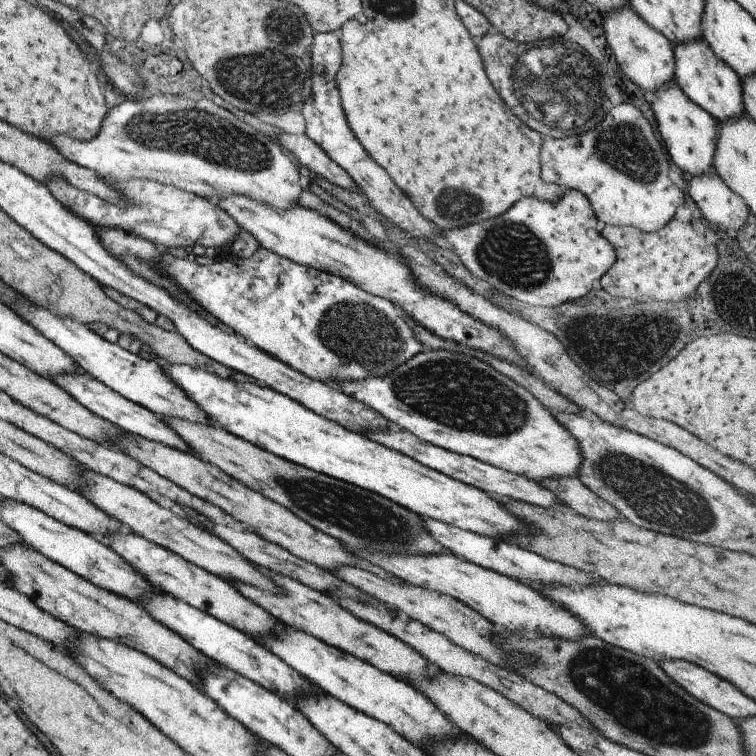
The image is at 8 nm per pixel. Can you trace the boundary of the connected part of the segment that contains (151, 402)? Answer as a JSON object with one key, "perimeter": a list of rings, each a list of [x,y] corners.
{"perimeter":[[[22,296],[21,301],[15,305],[5,305],[13,309],[26,323],[35,327],[48,341],[68,354],[91,378],[98,380],[112,391],[127,400],[146,408],[161,418],[181,419],[211,425],[206,414],[177,386],[164,372],[161,371],[160,362],[150,358],[140,358],[138,355],[121,348],[117,343],[110,343],[91,332],[86,325],[77,321],[58,317],[46,308],[38,307]]]}

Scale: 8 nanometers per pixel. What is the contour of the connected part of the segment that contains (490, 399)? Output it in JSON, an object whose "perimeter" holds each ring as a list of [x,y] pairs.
{"perimeter":[[[449,349],[421,351],[384,377],[335,383],[339,390],[378,412],[389,424],[445,450],[469,455],[481,462],[534,481],[577,478],[582,463],[579,443],[528,390],[473,355]]]}

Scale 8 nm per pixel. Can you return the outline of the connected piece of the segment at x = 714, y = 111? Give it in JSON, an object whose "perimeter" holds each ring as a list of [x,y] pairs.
{"perimeter":[[[693,39],[672,46],[675,84],[689,100],[708,112],[717,124],[742,115],[744,106],[741,96],[741,79],[729,68],[724,60],[717,58],[702,39]]]}

